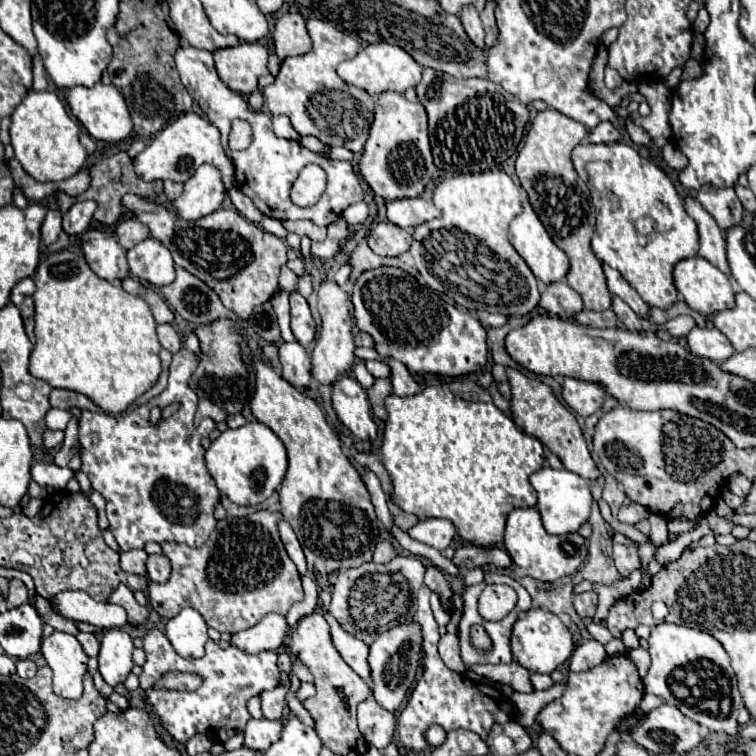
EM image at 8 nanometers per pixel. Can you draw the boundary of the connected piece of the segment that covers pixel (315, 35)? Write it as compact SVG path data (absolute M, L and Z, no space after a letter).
M310 17L306 21L306 28L313 40L313 48L303 56L291 56L281 62L275 82L263 88L267 110L273 116L289 116L293 128L301 136L315 136L323 144L345 146L357 154L363 150L369 136L375 102L365 90L343 82L335 68L339 62L357 54L360 40L355 32L343 30L327 19Z

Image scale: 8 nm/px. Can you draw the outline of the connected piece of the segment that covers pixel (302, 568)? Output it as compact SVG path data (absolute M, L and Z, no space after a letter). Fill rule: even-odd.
M281 520L281 522L279 522L279 534L281 534L281 540L283 540L283 544L285 544L287 554L289 554L289 556L291 556L291 560L297 564L299 574L307 574L305 556L303 556L301 544L299 544L299 540L297 540L297 536L295 536L295 532L293 532L291 524L289 524L289 522L285 522L285 520Z

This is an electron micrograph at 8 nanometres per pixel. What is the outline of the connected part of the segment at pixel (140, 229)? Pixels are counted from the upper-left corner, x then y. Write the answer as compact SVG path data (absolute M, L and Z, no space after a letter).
M123 218L121 222L115 224L115 238L117 242L129 250L131 246L139 244L141 240L145 240L149 234L147 234L147 226L143 226L141 222L135 222L133 218Z

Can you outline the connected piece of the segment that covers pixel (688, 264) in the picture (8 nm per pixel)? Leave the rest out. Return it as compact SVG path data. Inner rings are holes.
M701 256L677 262L673 280L689 308L699 314L707 316L735 306L729 276Z

